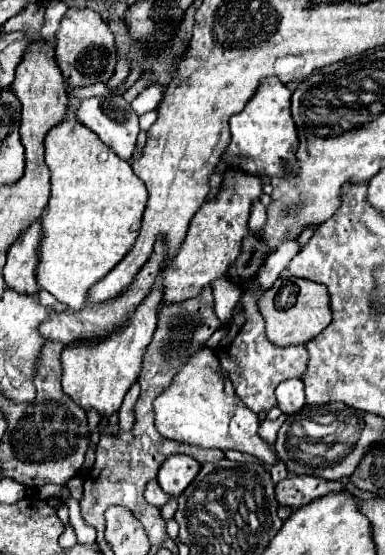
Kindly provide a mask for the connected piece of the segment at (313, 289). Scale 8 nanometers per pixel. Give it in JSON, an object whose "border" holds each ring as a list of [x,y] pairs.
{"border":[[[290,274],[280,276],[274,286],[260,296],[258,308],[262,310],[262,316],[266,320],[266,336],[276,346],[308,342],[310,338],[314,338],[314,334],[320,334],[330,322],[330,298],[326,294],[326,288],[322,284]]]}

